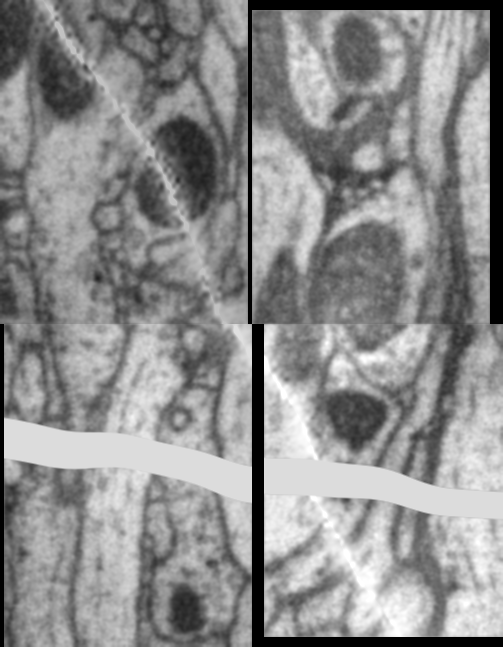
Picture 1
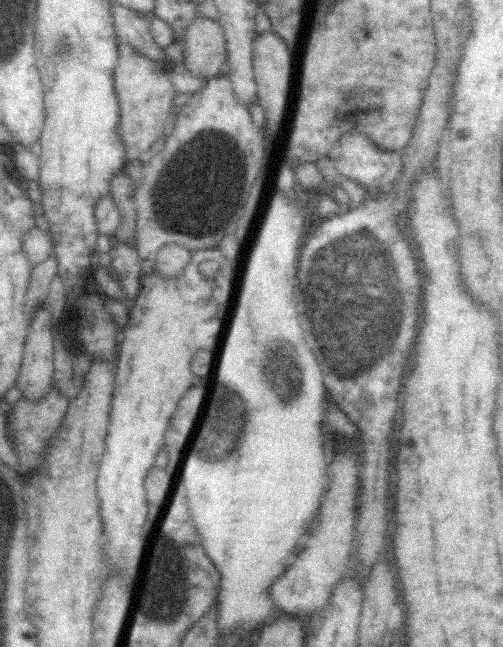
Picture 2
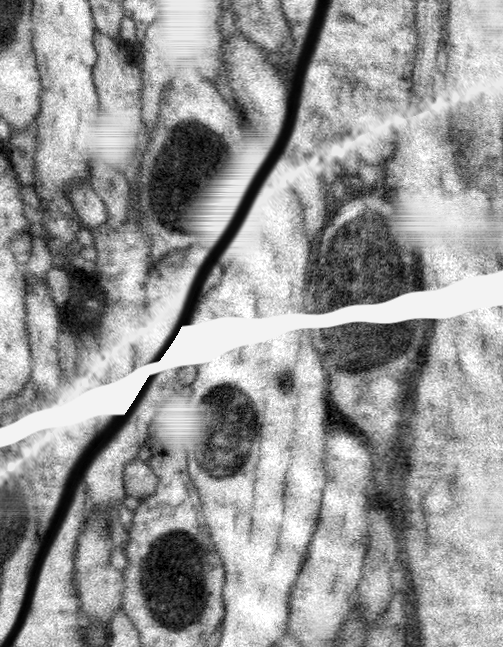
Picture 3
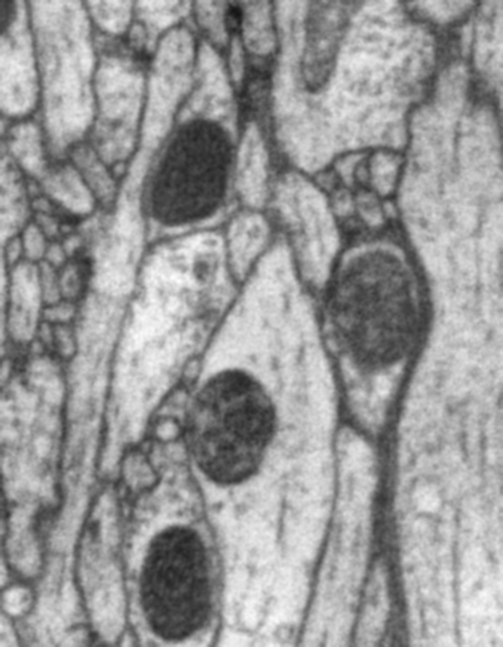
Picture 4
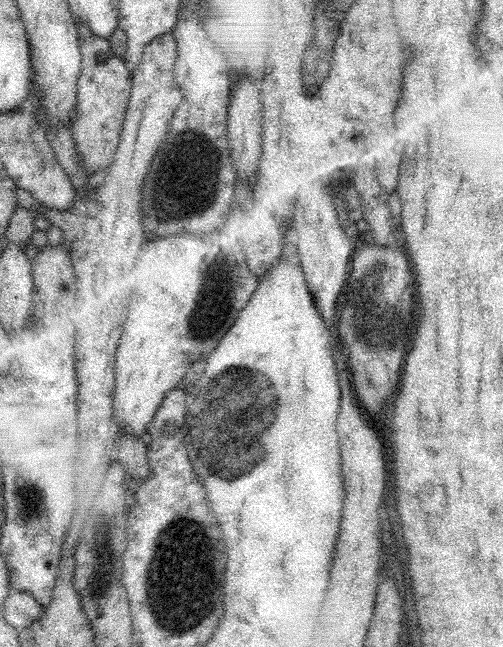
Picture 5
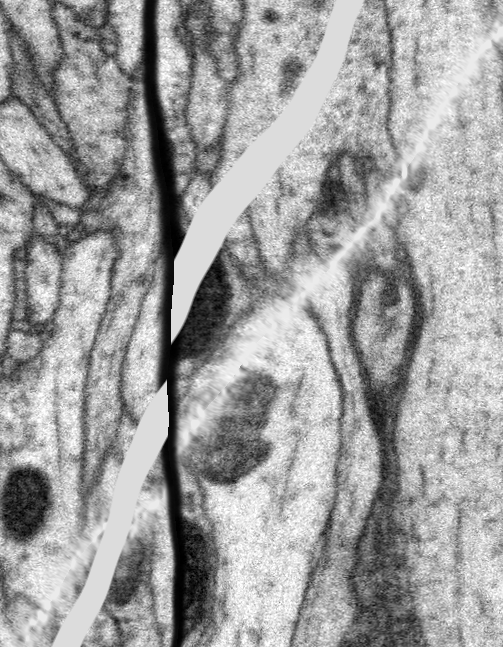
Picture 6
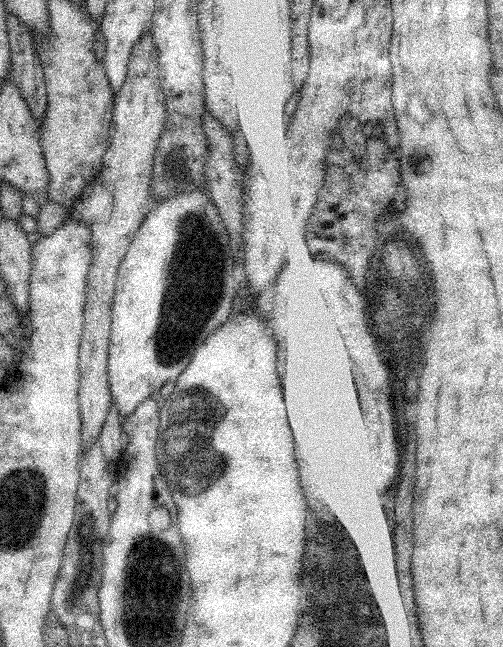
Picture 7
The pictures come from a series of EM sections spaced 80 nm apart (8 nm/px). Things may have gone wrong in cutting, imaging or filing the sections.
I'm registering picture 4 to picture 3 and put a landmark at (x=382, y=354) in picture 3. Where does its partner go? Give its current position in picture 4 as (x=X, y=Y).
(x=385, y=361)

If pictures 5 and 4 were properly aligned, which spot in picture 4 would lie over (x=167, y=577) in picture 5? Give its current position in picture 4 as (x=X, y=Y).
(x=161, y=586)

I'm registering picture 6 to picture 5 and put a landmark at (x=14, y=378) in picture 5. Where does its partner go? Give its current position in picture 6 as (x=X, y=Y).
(x=18, y=385)

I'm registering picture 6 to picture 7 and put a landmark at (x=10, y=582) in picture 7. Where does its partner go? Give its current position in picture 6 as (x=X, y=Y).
(x=20, y=586)

